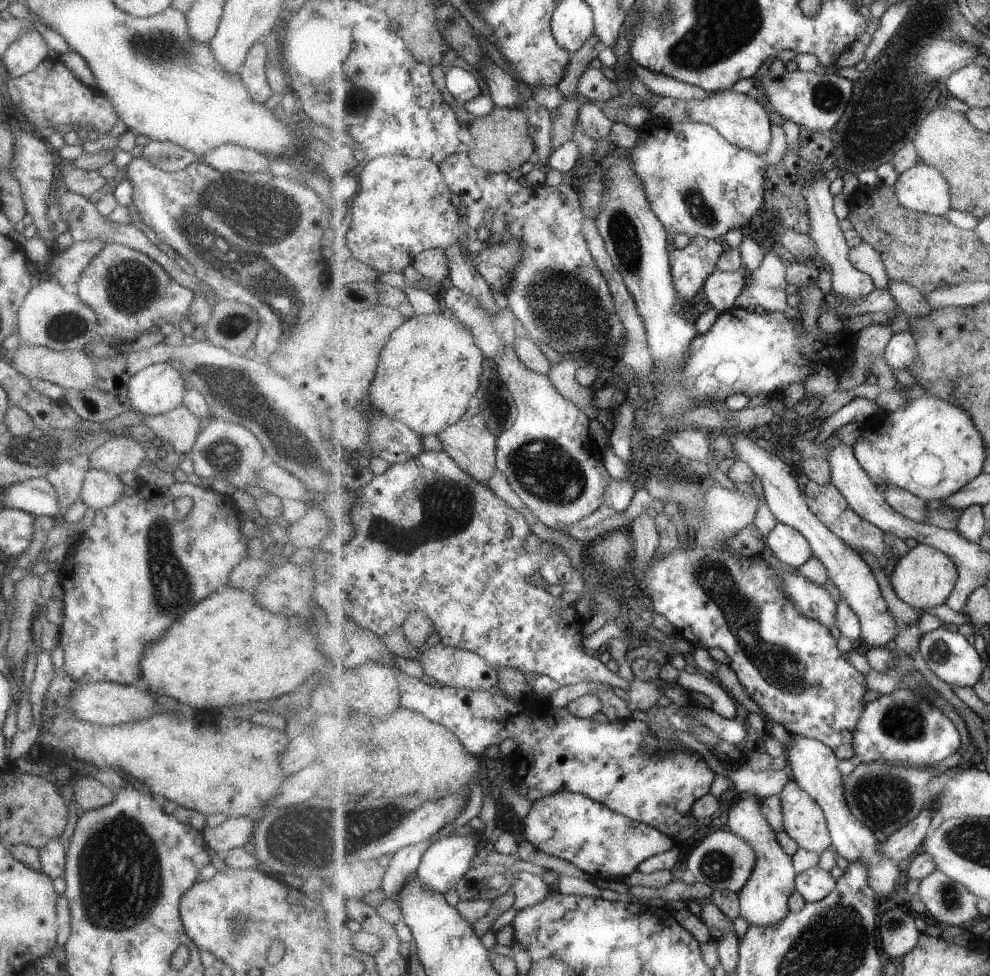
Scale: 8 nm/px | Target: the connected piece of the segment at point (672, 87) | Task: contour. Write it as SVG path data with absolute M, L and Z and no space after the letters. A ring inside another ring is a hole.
M638 64L633 66L633 74L639 77L651 92L661 97L673 97L674 99L704 99L714 92L709 92L704 88L681 82L676 78L659 74Z

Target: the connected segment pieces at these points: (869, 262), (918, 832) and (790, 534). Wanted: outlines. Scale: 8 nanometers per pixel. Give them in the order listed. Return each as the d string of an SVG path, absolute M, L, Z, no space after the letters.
M862 241L858 246L850 249L850 260L860 271L869 273L873 277L875 289L889 290L890 278L875 247Z
M924 811L907 826L887 837L886 841L881 843L884 853L895 862L903 862L905 858L917 854L919 846L922 846L925 837L930 833L934 815L932 811Z
M777 522L766 536L766 543L778 560L792 567L803 566L814 556L807 537L787 523Z

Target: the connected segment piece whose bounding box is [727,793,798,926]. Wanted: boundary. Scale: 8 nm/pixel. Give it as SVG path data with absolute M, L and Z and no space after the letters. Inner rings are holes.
M743 793L743 796L730 806L727 821L730 830L750 843L757 855L757 862L748 884L738 892L742 917L753 926L774 925L790 913L790 896L796 891L798 878L793 857L787 854L778 841L778 832L771 826L763 808L763 797L755 793Z

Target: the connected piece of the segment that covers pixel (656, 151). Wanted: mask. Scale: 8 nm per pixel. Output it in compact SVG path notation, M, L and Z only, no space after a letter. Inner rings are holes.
M657 120L644 127L639 127L637 130L643 132L643 141L638 142L637 145L630 150L634 165L640 174L643 188L646 190L647 196L650 198L651 206L658 214L658 217L662 220L662 223L666 226L667 232L674 236L680 235L685 237L686 240L693 237L702 236L713 240L722 240L725 234L729 234L733 228L743 228L751 222L756 222L759 219L759 214L763 211L765 206L765 192L769 188L768 182L768 169L769 164L765 161L765 155L759 154L753 149L743 149L730 143L715 127L711 125L704 125L703 123L673 123L667 120Z

